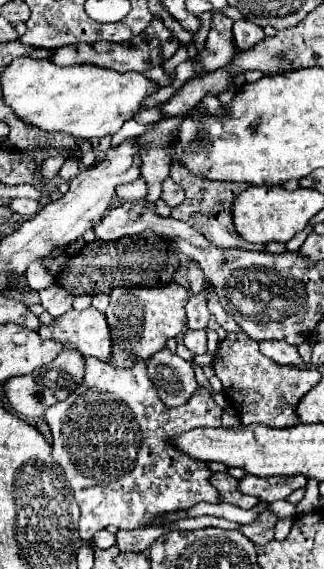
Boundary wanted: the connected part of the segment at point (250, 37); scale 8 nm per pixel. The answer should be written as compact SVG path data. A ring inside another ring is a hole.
M239 20L233 24L233 40L235 40L239 50L249 50L257 42L261 42L263 38L265 38L263 28L249 22L249 20Z

